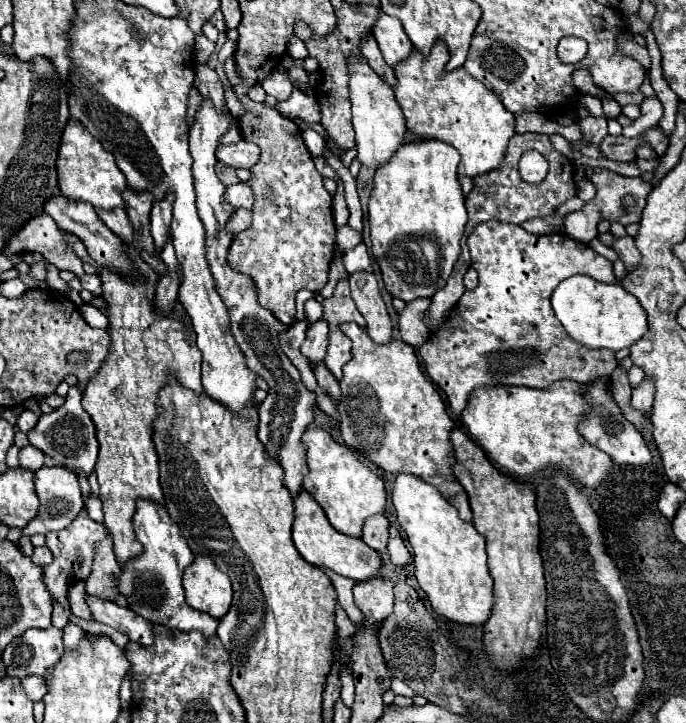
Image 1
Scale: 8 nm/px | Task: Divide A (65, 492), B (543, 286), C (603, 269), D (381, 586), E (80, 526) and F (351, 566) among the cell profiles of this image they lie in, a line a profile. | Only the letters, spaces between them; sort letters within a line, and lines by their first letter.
A
B C
D
E
F

